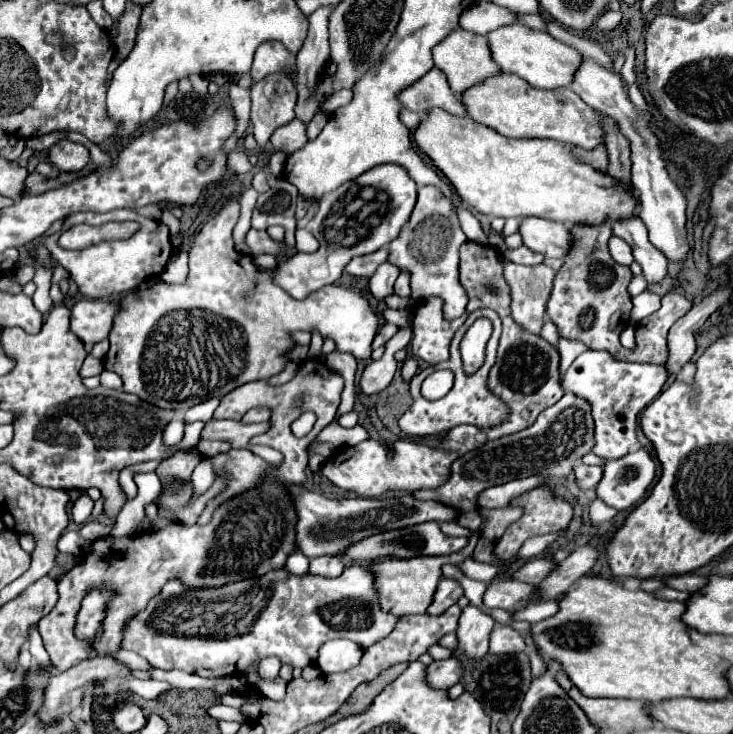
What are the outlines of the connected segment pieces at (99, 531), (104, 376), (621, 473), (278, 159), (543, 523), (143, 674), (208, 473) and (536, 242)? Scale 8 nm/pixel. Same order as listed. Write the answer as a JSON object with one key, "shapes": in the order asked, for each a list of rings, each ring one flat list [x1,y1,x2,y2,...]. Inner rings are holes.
{"shapes":[[[107,519,107,523,103,523,103,521,89,521,89,523,85,523,85,525,79,529,79,533,81,533,83,537,95,541,95,539,107,537,109,531,111,531,111,527,113,527,113,521,109,521,109,519]],[[103,371,101,373,101,385,103,387,109,387,109,389,121,389,121,377,119,375,115,375,115,373,111,373,111,371]],[[637,449,623,459,607,461,595,493,617,511,631,509,655,479,655,467,657,459,647,449]],[[273,153,270,156,270,170,274,177,280,177,283,172,283,163,285,163,285,155,283,153]],[[537,487,537,489,533,489,533,491,525,493,525,495,515,497,509,505,511,507,521,507,523,515,521,515,521,521,515,521,513,525,509,525,507,531,503,533,503,537,495,543,495,557,499,557,501,561,517,555,517,551,523,545,525,539,565,529,569,525,571,517,573,517,573,505,565,497,557,495,551,487]],[[121,649,120,651,111,654,110,657,126,664,132,669,132,673,136,678,150,679,149,670,152,666,149,662,138,654]],[[207,460,201,461,194,469,190,480,195,495,206,492,214,480,215,475,211,463]],[[523,217,521,225,519,225,519,235,523,237,523,245,529,247,531,251,537,251,545,257,565,257,569,245,571,245,571,233,567,229,567,223,555,223,555,221,547,221,541,217]]]}

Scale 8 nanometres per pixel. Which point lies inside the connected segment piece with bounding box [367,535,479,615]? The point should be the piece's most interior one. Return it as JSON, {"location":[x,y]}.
{"location":[403,587]}

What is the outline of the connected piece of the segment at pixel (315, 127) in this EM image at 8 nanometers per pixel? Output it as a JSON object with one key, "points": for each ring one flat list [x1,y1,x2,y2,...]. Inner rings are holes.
{"points":[[319,112,310,121,311,123,308,123,308,125,307,125,307,136,308,136,309,140,317,137,317,135,319,135,319,133,321,132,321,130,327,123,327,118,322,113,324,113,324,112]]}

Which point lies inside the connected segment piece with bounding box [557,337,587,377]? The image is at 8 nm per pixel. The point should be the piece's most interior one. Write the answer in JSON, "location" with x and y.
{"location":[568,350]}

